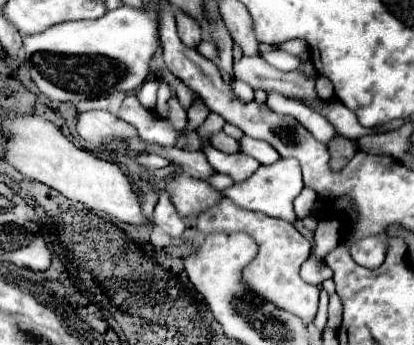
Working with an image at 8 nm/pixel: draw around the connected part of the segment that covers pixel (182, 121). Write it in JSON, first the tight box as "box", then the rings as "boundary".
{"box":[153,96,187,130],"boundary":[[[175,96],[169,98],[167,106],[169,106],[169,108],[167,108],[165,114],[159,114],[159,112],[155,112],[155,110],[153,110],[153,114],[155,114],[157,118],[165,118],[167,122],[171,122],[175,130],[183,130],[183,128],[187,126],[187,112],[179,106],[179,102],[177,102]]]}

